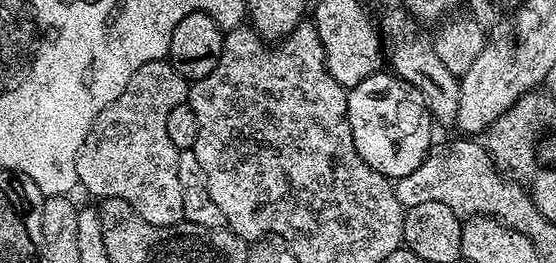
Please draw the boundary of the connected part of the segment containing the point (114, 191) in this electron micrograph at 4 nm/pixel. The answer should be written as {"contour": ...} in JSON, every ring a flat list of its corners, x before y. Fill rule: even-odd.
{"contour":[[168,60,152,61,141,65,135,75,127,83,123,95,115,99,95,119,87,139,83,139,83,147,79,147,77,156,77,179,80,188,86,189,96,199,114,197,123,199,147,223,156,225,180,225,185,221,183,213,183,192,179,183,179,151,175,143,167,136,167,115,176,105,186,104,189,85,185,78,175,71]]}

